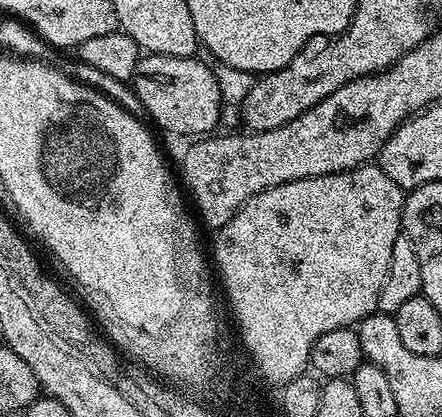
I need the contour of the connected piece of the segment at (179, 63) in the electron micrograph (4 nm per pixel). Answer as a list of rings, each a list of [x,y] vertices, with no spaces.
[[[162,54],[142,57],[131,79],[132,86],[142,108],[163,129],[173,134],[197,134],[193,136],[205,136],[218,129],[223,105],[219,84],[213,66],[202,62],[200,57],[172,58]]]

